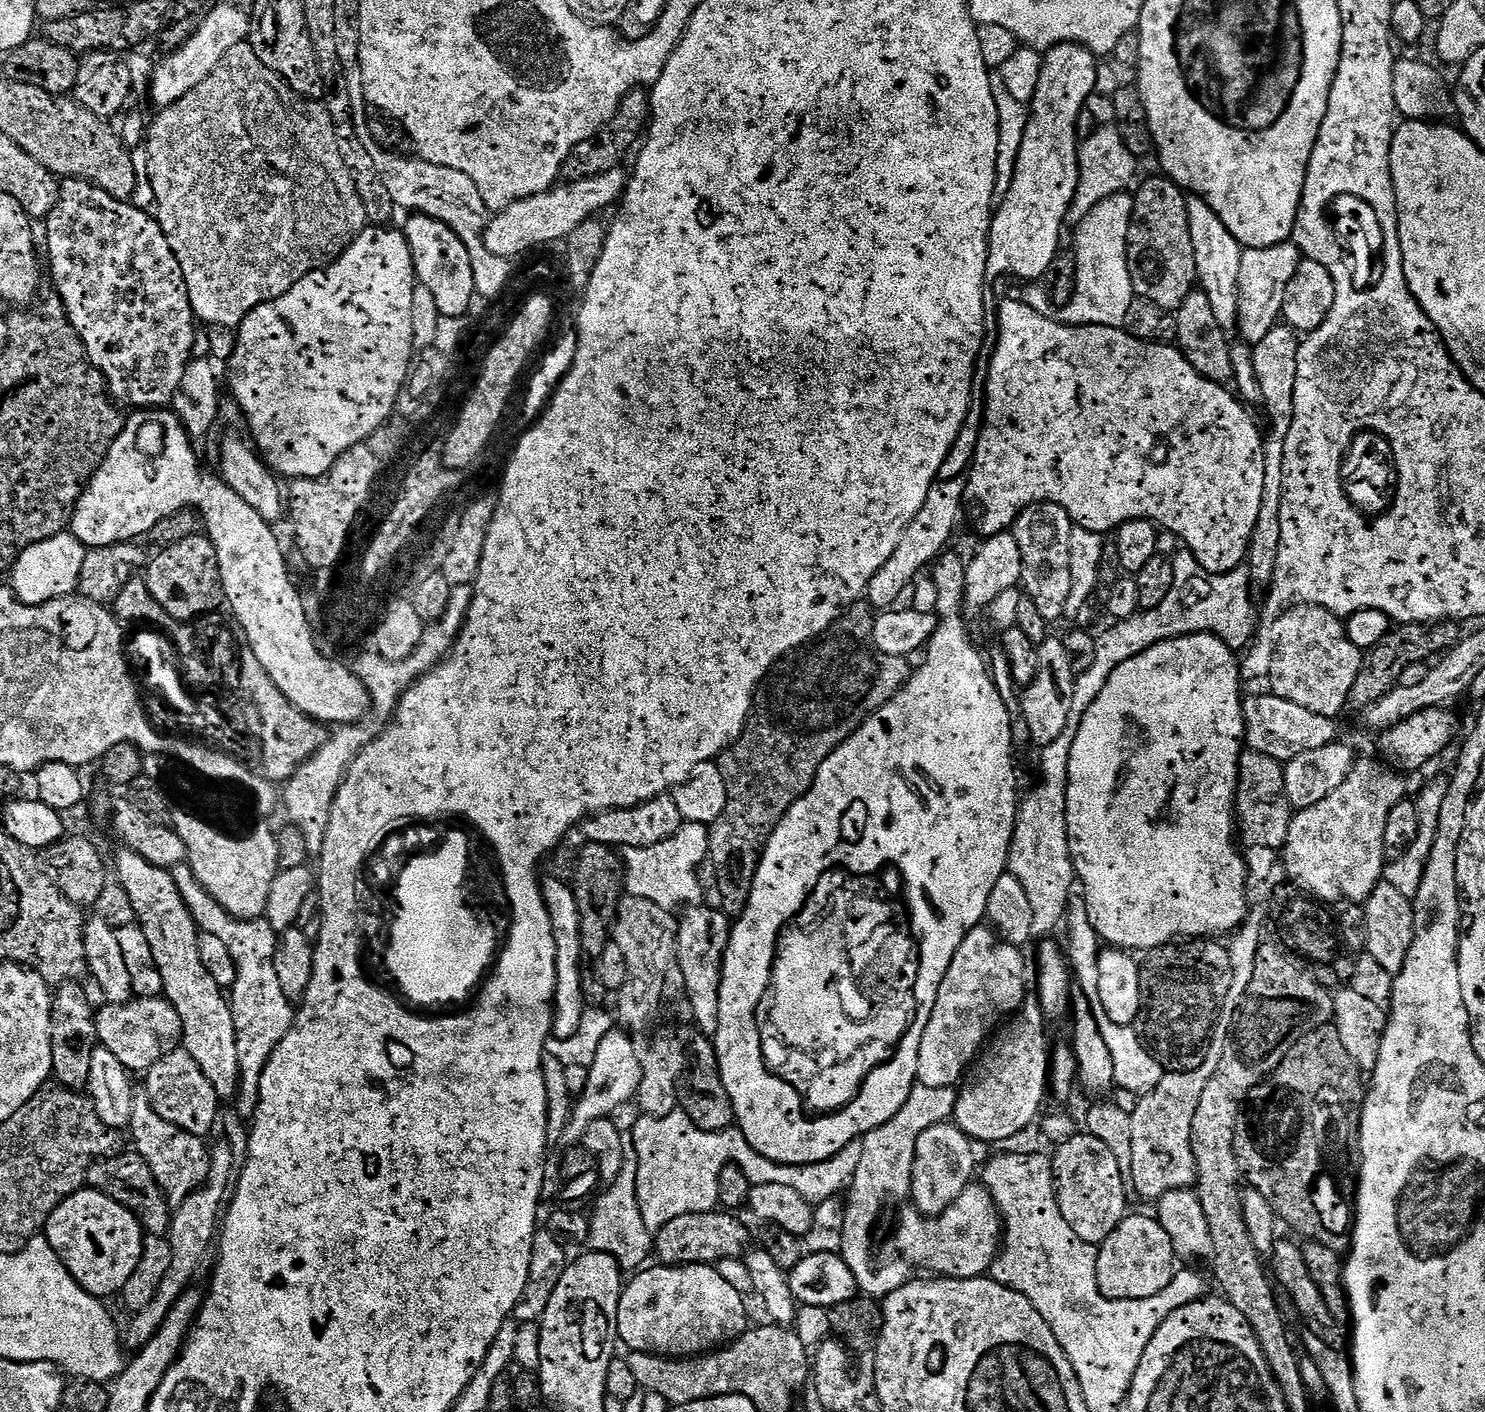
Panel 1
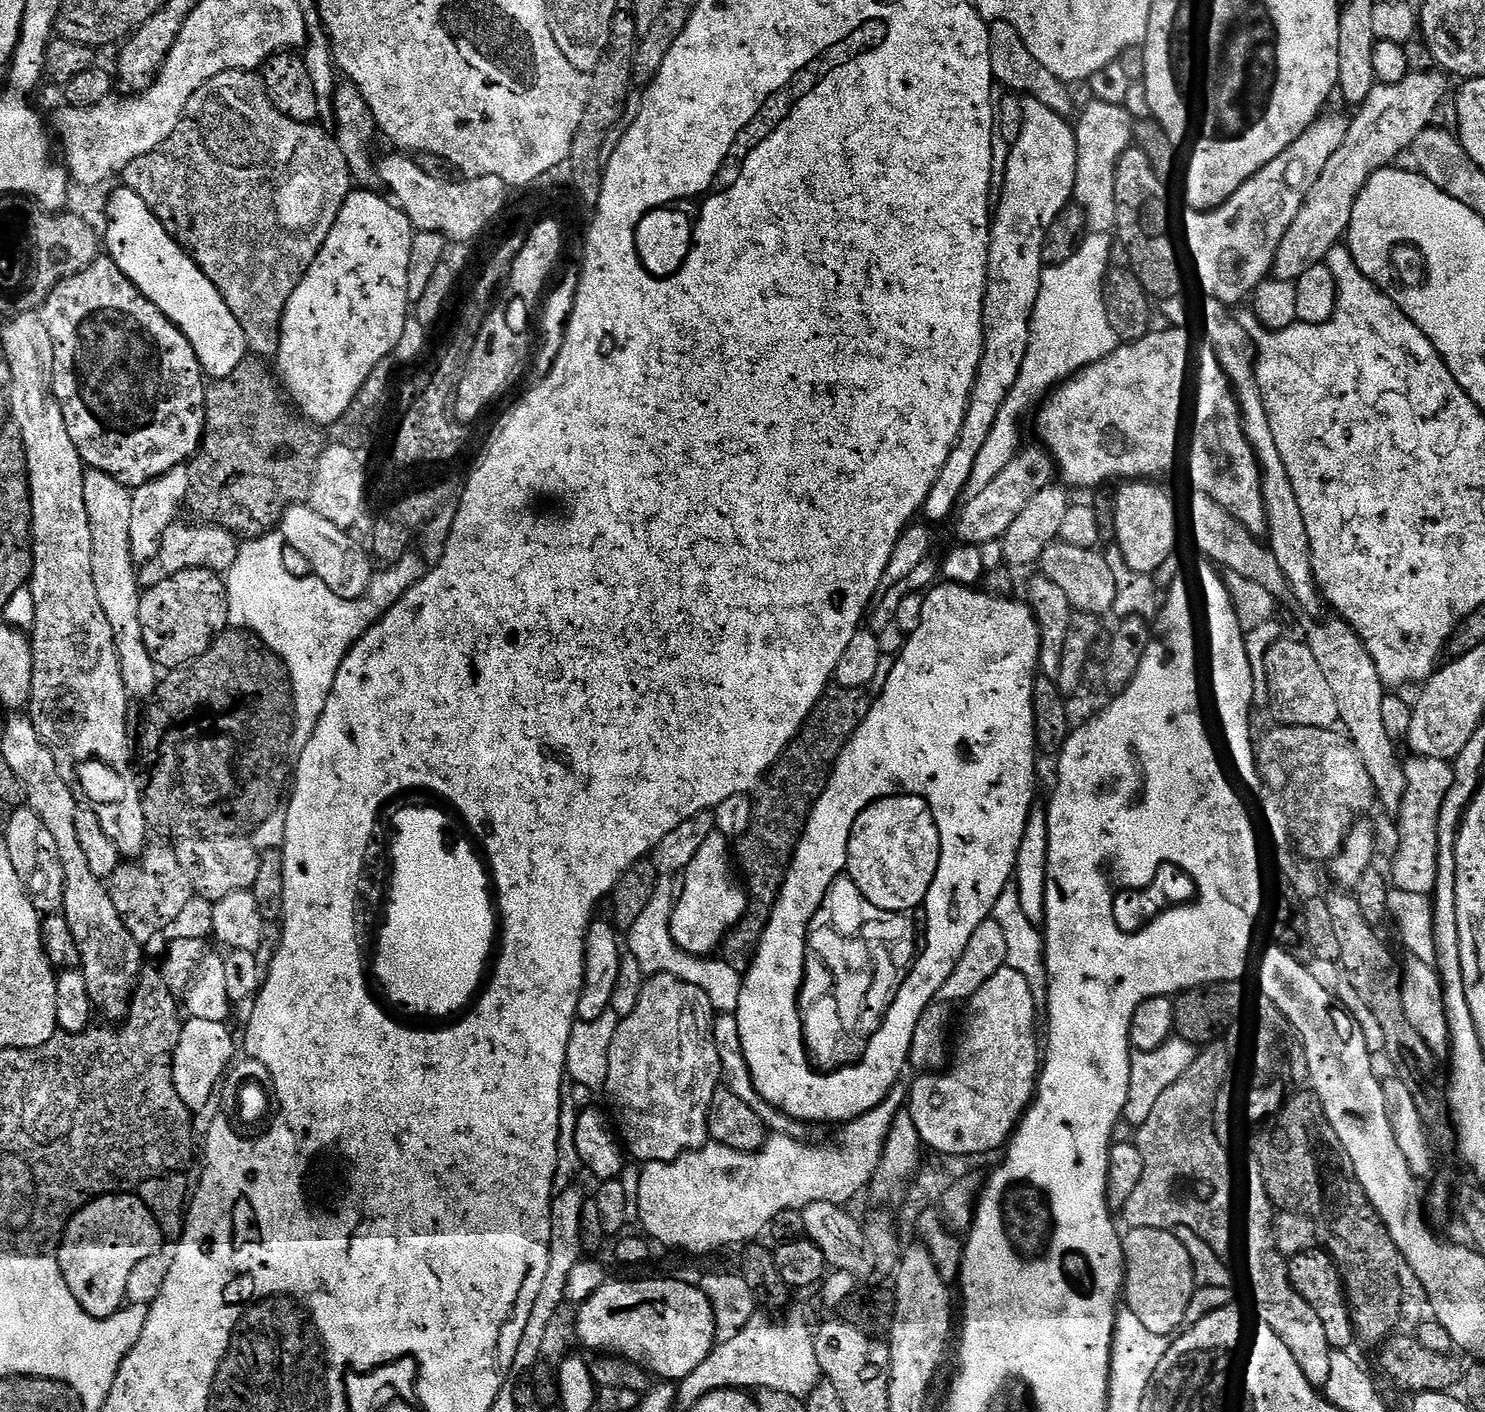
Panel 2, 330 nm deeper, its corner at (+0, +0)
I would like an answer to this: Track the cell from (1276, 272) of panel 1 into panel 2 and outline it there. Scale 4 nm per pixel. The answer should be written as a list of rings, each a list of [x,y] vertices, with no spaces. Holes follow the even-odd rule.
[[[1440,70],[1409,72],[1397,84],[1377,82],[1372,87],[1366,102],[1359,105],[1357,112],[1360,113],[1351,117],[1346,142],[1330,154],[1318,182],[1314,182],[1305,204],[1278,246],[1272,266],[1275,279],[1298,281],[1310,266],[1327,261],[1330,250],[1347,237],[1354,202],[1370,178],[1378,170],[1395,165],[1399,161],[1396,159],[1411,149],[1418,134],[1435,121],[1432,119],[1448,92],[1447,79],[1449,77]]]

